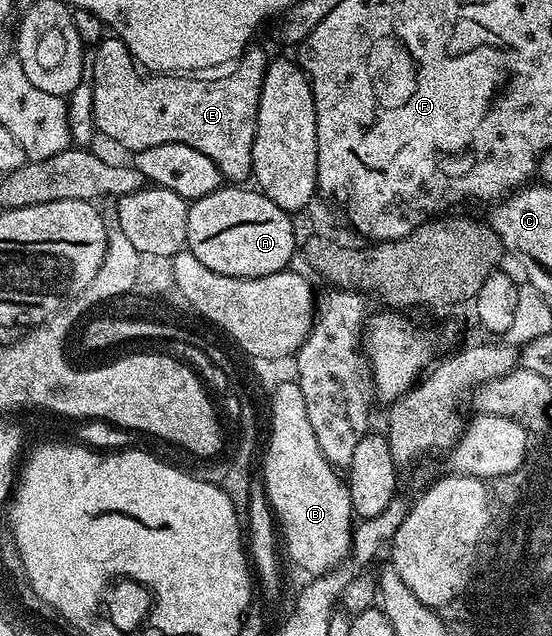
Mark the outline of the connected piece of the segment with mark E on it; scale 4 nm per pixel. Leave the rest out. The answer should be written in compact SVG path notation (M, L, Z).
M114 35L105 36L95 46L90 57L90 81L92 77L92 117L96 125L116 145L139 151L146 147L158 147L158 143L186 143L207 155L218 167L228 183L244 183L252 177L252 152L254 131L258 119L258 99L262 91L262 79L266 75L269 54L257 47L244 50L243 57L235 62L236 69L227 70L228 77L216 77L213 81L195 81L192 75L145 75L130 55L126 43Z

